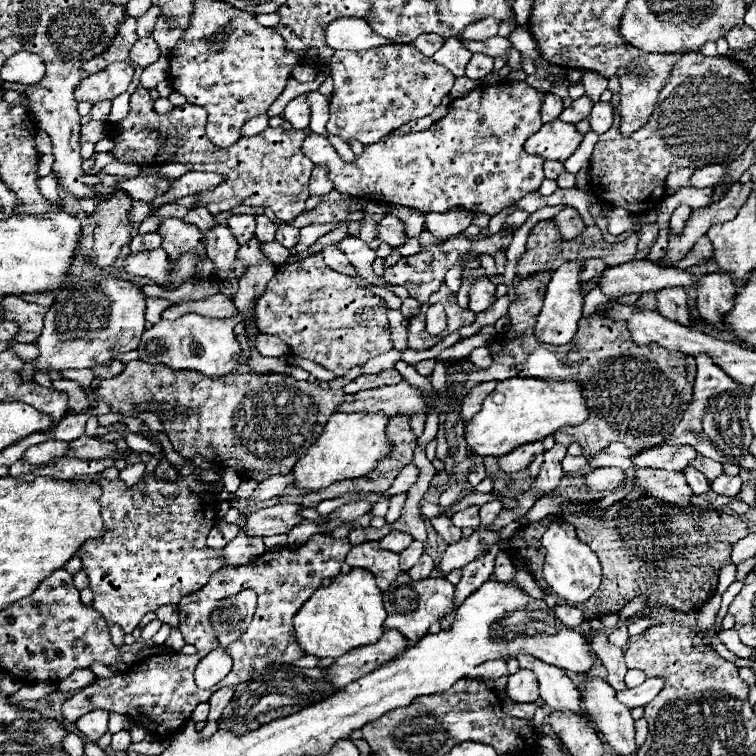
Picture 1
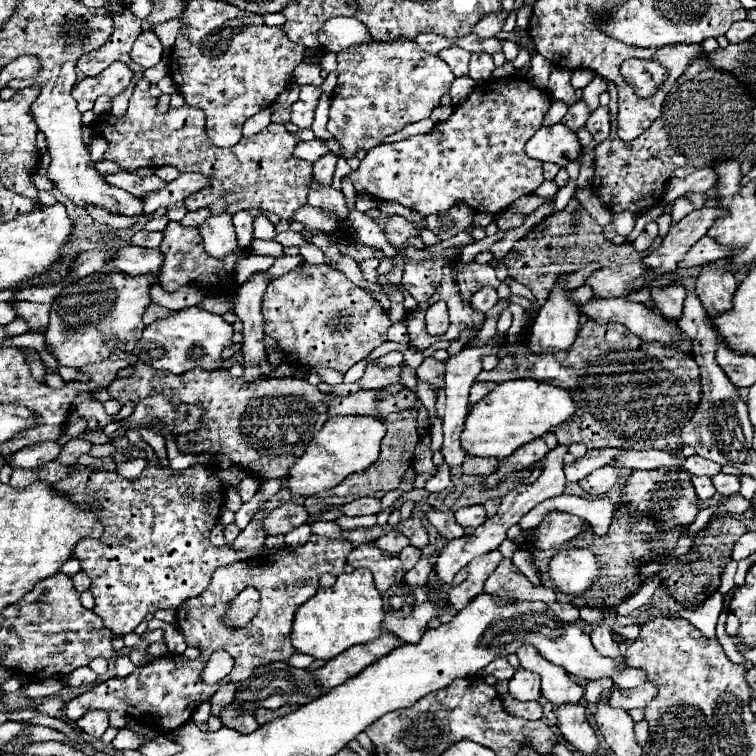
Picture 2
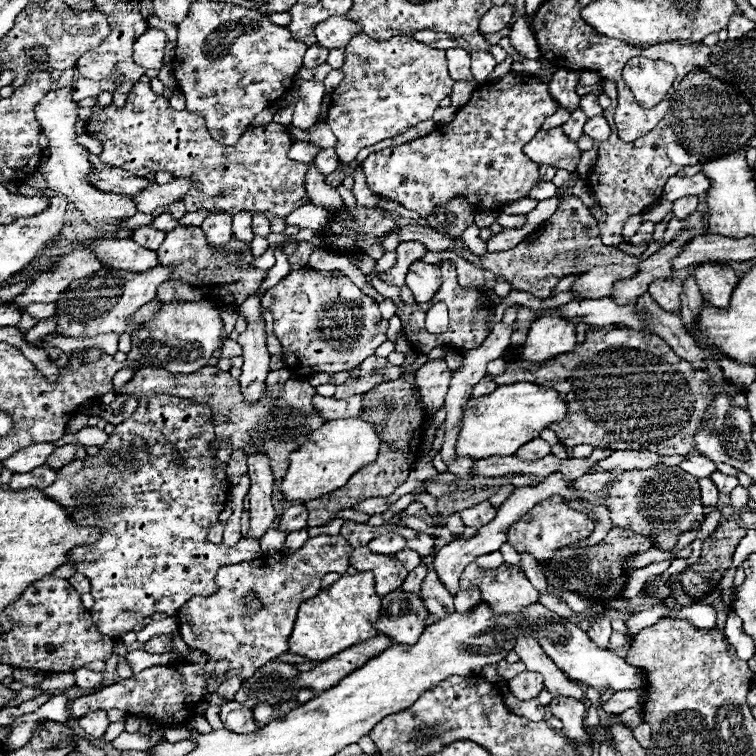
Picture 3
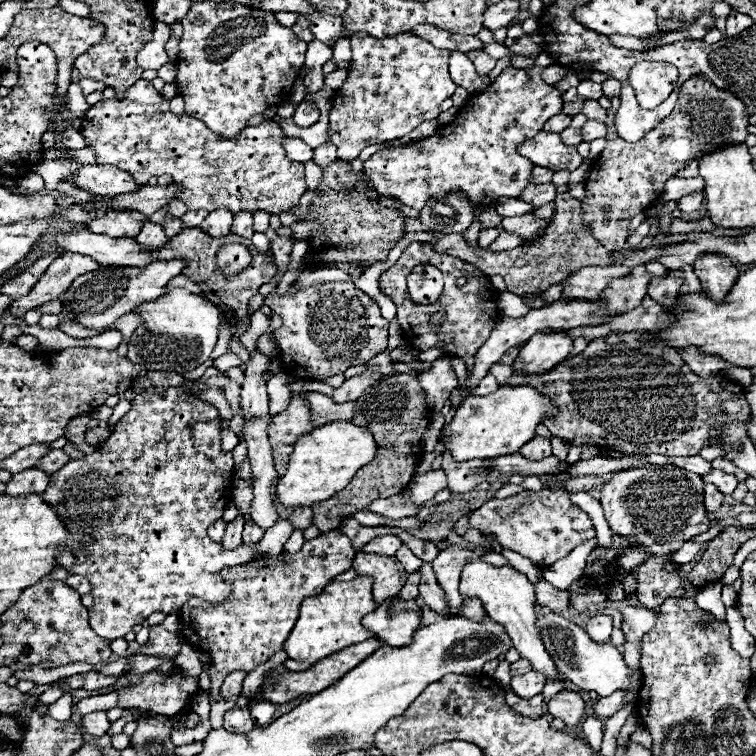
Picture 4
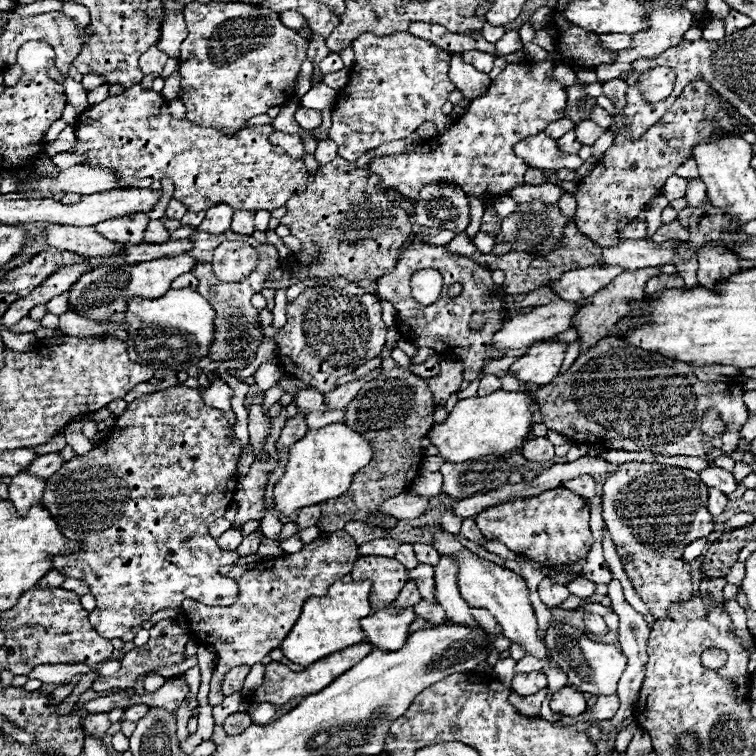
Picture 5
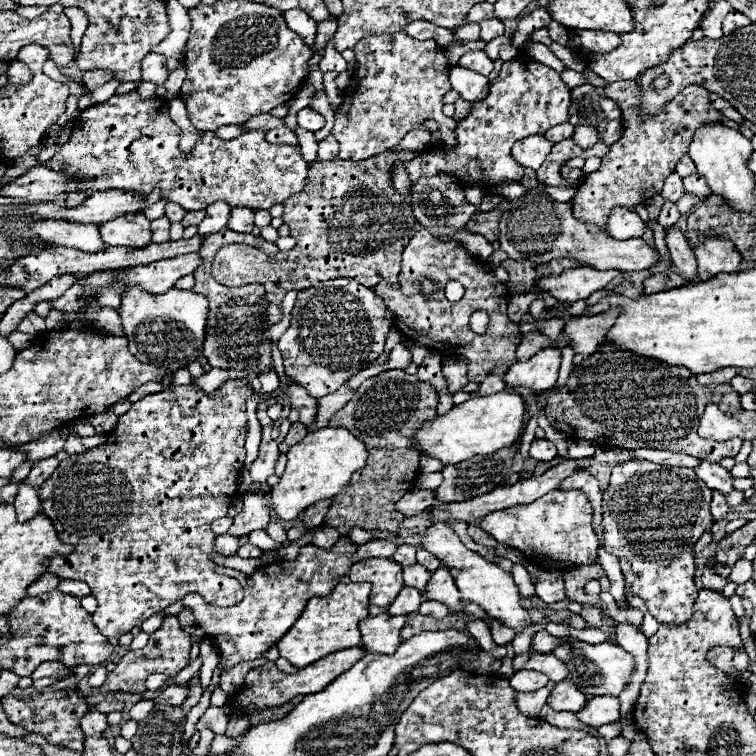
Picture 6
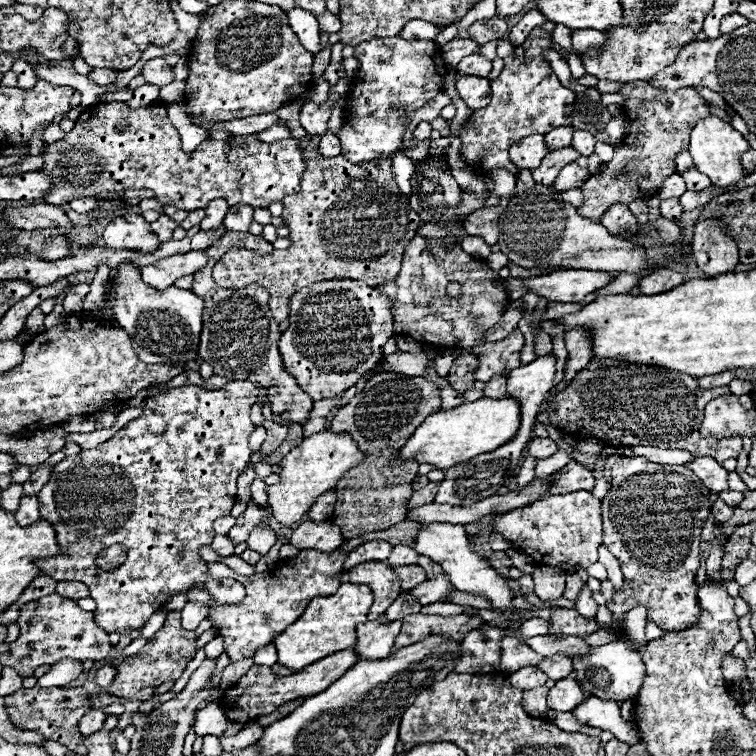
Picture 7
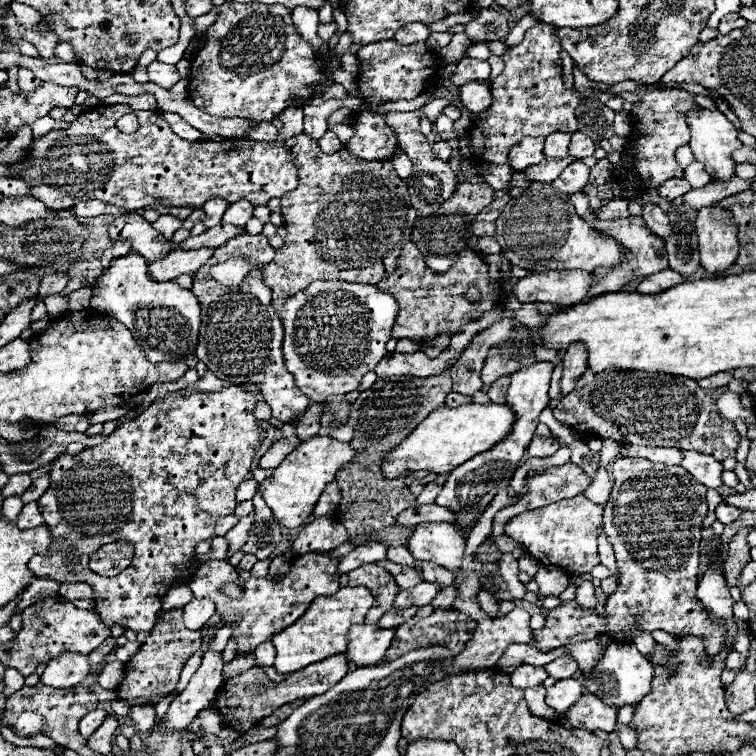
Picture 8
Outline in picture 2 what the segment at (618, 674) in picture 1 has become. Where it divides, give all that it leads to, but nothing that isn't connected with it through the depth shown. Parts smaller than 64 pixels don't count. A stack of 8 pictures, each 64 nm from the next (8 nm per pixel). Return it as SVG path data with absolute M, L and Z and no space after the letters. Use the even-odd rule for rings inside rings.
M596 624L590 628L590 638L592 638L592 644L596 646L596 650L604 656L610 656L614 660L618 660L620 664L624 664L622 656L618 656L618 644L612 640L612 630L608 624Z

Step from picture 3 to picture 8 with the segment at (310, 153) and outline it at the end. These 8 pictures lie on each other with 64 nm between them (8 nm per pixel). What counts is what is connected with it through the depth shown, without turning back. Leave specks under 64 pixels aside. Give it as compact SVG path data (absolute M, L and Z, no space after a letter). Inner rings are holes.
M262 120L256 122L256 126L246 132L246 138L256 138L256 140L264 140L264 142L274 140L276 136L278 136L278 128L272 126L272 122L262 122Z

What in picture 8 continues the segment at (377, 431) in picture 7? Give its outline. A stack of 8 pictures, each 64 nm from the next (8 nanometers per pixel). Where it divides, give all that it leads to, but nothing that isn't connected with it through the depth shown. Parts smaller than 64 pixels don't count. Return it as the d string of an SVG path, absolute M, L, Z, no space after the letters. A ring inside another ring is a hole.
M452 360L442 374L434 374L428 378L392 376L376 380L374 384L378 386L360 392L358 400L354 402L348 426L354 428L354 438L350 440L350 446L354 448L356 456L336 474L336 480L342 488L342 502L338 506L336 520L346 526L350 538L374 530L384 530L396 522L396 516L400 512L404 512L408 506L416 506L416 496L408 488L412 476L402 476L398 480L384 480L380 462L386 450L398 446L416 428L416 424L420 424L432 410L446 404L446 396L448 392L452 392L450 368L454 364L456 360Z

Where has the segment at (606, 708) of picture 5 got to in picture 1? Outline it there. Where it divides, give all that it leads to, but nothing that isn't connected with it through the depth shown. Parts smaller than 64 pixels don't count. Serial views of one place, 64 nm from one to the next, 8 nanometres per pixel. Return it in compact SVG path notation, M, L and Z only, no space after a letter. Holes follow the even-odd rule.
M650 678L632 690L616 692L616 700L628 708L640 708L640 706L646 706L648 702L652 702L652 698L662 690L662 686L664 686L662 678Z

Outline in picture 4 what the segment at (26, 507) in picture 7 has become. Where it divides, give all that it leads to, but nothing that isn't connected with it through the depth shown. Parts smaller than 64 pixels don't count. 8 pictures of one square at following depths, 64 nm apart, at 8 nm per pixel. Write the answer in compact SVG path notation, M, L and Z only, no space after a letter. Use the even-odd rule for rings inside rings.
M22 470L20 474L14 474L12 480L6 484L8 496L28 496L28 494L42 494L48 486L50 476L42 474L40 470Z

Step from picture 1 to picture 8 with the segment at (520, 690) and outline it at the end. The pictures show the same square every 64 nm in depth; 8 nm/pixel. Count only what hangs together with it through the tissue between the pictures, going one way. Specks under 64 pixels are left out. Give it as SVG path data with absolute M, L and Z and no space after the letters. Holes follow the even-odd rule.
M522 664L520 668L516 668L516 670L510 674L510 682L512 682L512 686L522 688L522 690L540 686L546 678L548 678L548 672L546 672L544 668L528 666L528 664Z

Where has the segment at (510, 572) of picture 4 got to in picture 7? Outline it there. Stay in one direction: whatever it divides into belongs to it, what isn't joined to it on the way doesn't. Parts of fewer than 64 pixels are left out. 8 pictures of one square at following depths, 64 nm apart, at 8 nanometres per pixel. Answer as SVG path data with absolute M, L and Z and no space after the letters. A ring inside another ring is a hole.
M424 524L416 536L416 542L412 546L418 556L428 556L432 558L434 562L438 562L446 574L450 576L450 582L456 590L460 592L470 592L470 594L484 594L490 604L492 604L492 610L500 610L504 608L504 614L510 614L514 612L514 608L510 608L512 604L512 592L510 588L506 586L506 580L494 570L488 566L488 562L484 558L480 558L478 554L474 554L470 548L468 548L468 538L466 538L466 532L464 532L464 526L456 526L456 524Z

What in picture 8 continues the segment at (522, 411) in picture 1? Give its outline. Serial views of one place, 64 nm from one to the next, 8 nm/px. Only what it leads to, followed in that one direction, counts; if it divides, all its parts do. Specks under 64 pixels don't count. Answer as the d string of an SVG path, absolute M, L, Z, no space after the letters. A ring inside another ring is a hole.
M464 404L458 408L436 408L432 414L420 422L408 438L400 442L400 446L392 448L382 460L382 474L386 480L400 478L404 472L434 472L448 474L456 466L464 464L472 456L490 450L496 442L508 436L512 430L512 410L506 404Z

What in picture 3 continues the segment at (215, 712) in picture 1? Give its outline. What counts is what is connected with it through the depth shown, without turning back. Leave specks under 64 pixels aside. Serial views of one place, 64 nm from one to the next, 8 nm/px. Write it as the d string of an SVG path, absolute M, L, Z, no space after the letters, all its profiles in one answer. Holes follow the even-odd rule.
M232 676L232 678L222 682L222 686L216 690L216 694L226 698L226 700L232 700L234 694L240 690L240 686L242 686L242 678L240 676Z

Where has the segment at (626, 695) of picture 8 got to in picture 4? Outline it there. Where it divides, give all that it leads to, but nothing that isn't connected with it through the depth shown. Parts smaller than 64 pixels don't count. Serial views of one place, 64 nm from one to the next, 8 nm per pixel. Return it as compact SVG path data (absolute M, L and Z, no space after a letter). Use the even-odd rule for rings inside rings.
M548 614L548 616L540 616L536 620L536 626L542 634L544 646L548 650L548 654L552 656L556 670L574 686L578 686L580 690L586 692L598 692L600 696L608 696L614 690L624 690L624 688L634 688L640 690L640 680L632 680L634 676L628 676L628 666L624 662L624 656L618 652L616 646L612 644L598 644L592 642L590 636L576 626L574 622L558 616L558 614Z

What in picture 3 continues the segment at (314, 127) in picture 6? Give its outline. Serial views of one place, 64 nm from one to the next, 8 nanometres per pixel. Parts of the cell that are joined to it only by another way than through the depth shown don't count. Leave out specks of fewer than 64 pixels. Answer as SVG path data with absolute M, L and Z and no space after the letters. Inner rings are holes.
M314 44L306 50L306 56L304 56L304 66L306 68L316 68L320 64L324 64L328 60L328 52L330 50L324 50L320 44ZM302 82L300 86L300 100L294 106L292 126L308 130L318 122L320 116L320 102L324 96L324 84L322 82Z

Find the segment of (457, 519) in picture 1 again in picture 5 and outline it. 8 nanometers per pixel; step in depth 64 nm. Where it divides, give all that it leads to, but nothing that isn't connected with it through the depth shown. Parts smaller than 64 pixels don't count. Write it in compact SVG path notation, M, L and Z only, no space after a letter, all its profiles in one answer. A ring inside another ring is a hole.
M564 488L548 490L530 500L512 500L508 504L488 508L480 512L480 516L476 516L474 520L488 540L504 542L512 552L522 554L544 566L570 564L580 558L586 560L594 544L588 526L590 520L588 504L584 502L582 496Z

